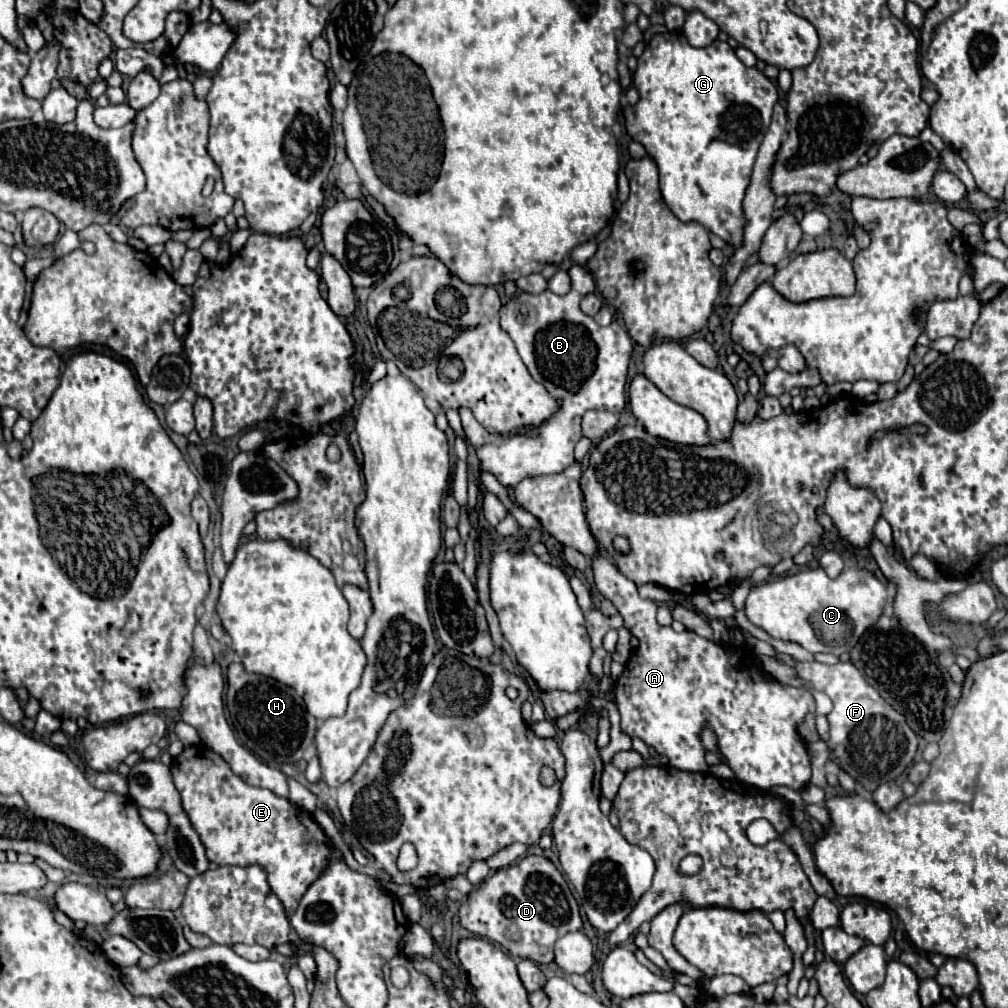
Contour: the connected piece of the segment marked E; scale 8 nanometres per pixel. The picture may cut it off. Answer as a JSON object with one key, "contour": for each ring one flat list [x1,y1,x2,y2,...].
{"contour":[[193,745,183,749,183,753,177,755,171,763,171,775,175,787,181,793,183,809,207,849,207,859,217,865,241,865,241,867,261,865,267,871,267,881,271,885,271,891,283,903,287,917,295,913,301,897,305,895,309,885,317,881,319,875,327,869,331,857,343,859,343,853,333,845,333,841,325,835,325,831,307,811,291,803,289,799,275,795,269,789,247,785,245,781,241,781,241,777,237,777,229,769,229,765,221,755,217,755,205,745]]}

